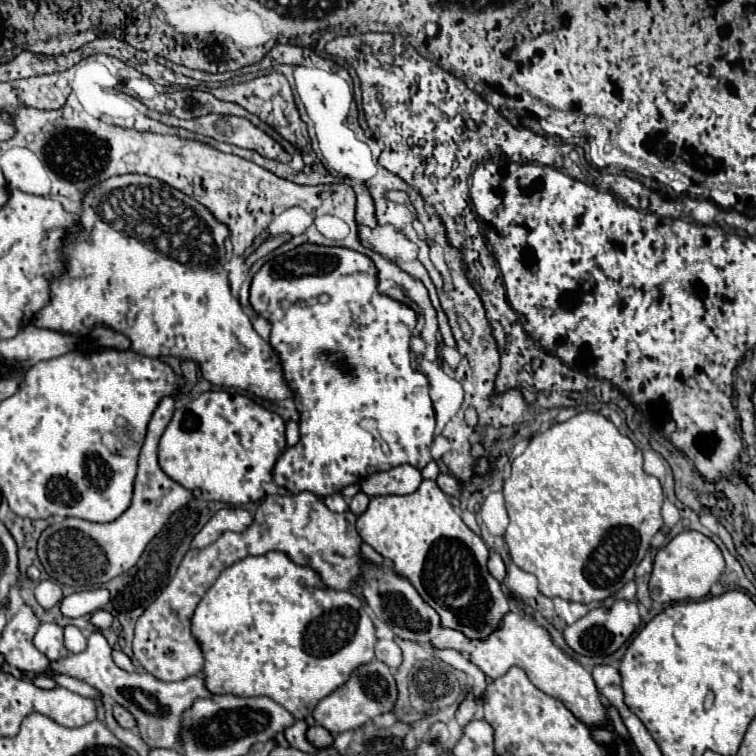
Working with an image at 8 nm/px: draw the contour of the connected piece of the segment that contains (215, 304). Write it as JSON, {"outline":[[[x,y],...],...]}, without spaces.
{"outline":[[[117,175],[117,177],[111,177],[87,191],[85,201],[83,201],[83,211],[81,211],[81,225],[85,229],[81,233],[77,233],[77,241],[73,241],[73,249],[65,249],[65,261],[69,261],[69,271],[65,273],[65,277],[57,277],[57,281],[53,281],[53,301],[45,309],[41,309],[41,313],[37,313],[35,325],[41,325],[45,329],[57,329],[59,333],[79,333],[81,337],[87,337],[95,323],[105,323],[107,327],[113,327],[115,331],[125,333],[131,339],[131,349],[141,355],[147,355],[147,357],[173,355],[173,357],[191,359],[191,361],[199,363],[203,377],[213,385],[245,389],[245,391],[251,391],[253,395],[269,399],[269,401],[293,397],[293,391],[289,389],[289,385],[285,385],[285,379],[281,377],[279,357],[273,353],[271,345],[255,333],[249,317],[241,311],[239,301],[229,291],[229,281],[227,281],[227,271],[225,271],[225,261],[227,261],[225,239],[229,237],[229,229],[225,229],[225,225],[221,225],[209,213],[209,209],[205,209],[193,197],[187,197],[185,193],[165,185],[159,179],[153,179],[147,175]]]}

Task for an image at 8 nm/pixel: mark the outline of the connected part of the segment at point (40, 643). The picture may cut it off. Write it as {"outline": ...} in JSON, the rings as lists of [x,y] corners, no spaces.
{"outline":[[[41,623],[37,633],[33,635],[33,645],[41,649],[67,649],[64,646],[63,629],[55,623]]]}

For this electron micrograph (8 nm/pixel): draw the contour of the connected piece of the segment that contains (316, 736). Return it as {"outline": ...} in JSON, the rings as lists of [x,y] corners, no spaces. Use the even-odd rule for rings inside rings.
{"outline":[[[313,725],[307,729],[307,741],[315,747],[329,747],[333,743],[333,735],[325,729],[325,727],[319,727],[319,725]]]}

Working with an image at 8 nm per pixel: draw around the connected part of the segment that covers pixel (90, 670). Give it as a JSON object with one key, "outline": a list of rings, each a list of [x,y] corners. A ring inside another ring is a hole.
{"outline":[[[93,631],[89,635],[89,645],[83,653],[67,655],[59,661],[53,661],[51,671],[81,679],[93,685],[95,689],[99,689],[103,695],[113,697],[119,705],[125,705],[125,709],[129,709],[135,715],[141,737],[149,747],[167,747],[175,751],[181,751],[179,731],[181,731],[183,711],[187,711],[195,699],[211,695],[203,677],[187,677],[183,681],[165,683],[165,681],[155,679],[149,673],[127,673],[119,669],[111,659],[111,647],[101,631]]]}

